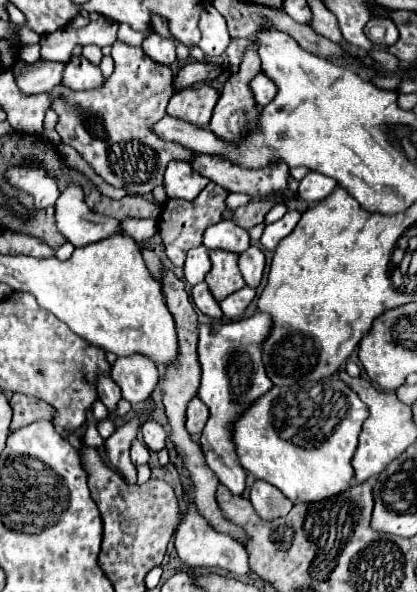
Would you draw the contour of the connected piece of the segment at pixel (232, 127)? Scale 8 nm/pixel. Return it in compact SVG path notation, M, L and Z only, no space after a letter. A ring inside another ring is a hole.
M254 39L246 51L244 51L244 59L240 63L240 69L238 73L234 73L222 87L222 93L220 93L220 99L214 107L214 115L210 119L210 131L216 133L218 137L226 139L226 141L236 141L240 139L252 125L254 125L254 119L258 117L258 109L256 109L256 103L254 103L254 95L250 95L250 79L254 79L254 75L262 73L260 69L260 59L258 59L258 41Z

